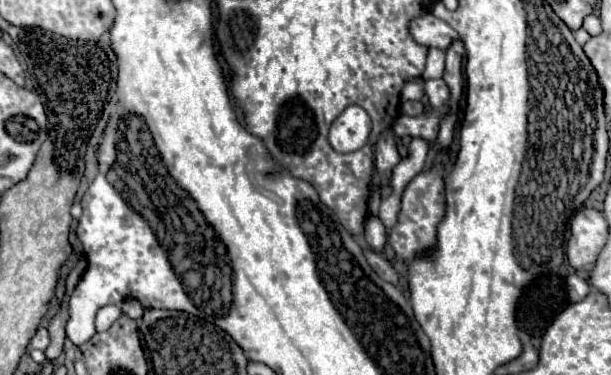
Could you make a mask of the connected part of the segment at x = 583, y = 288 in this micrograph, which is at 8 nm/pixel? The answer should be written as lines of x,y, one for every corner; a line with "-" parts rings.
571,274
567,276
567,294
571,302
581,302
589,294
591,286
583,274

